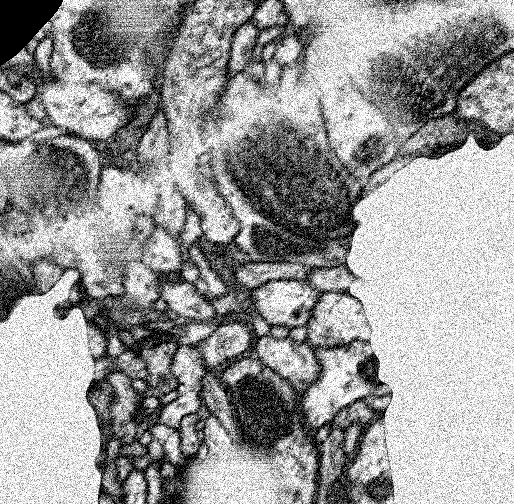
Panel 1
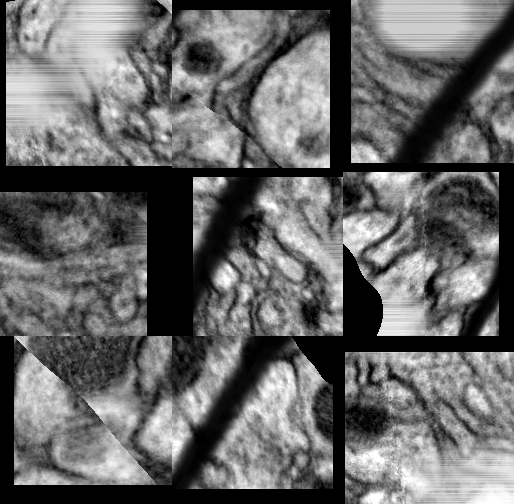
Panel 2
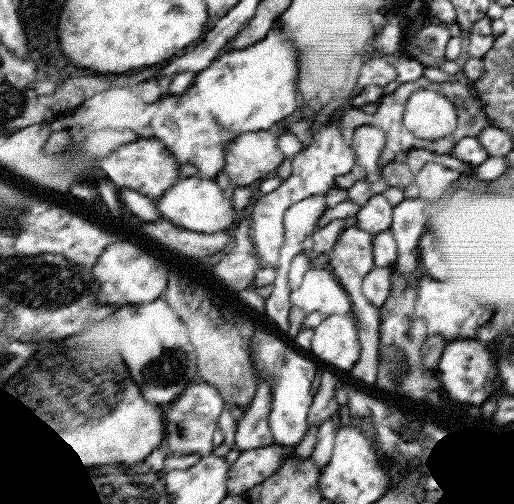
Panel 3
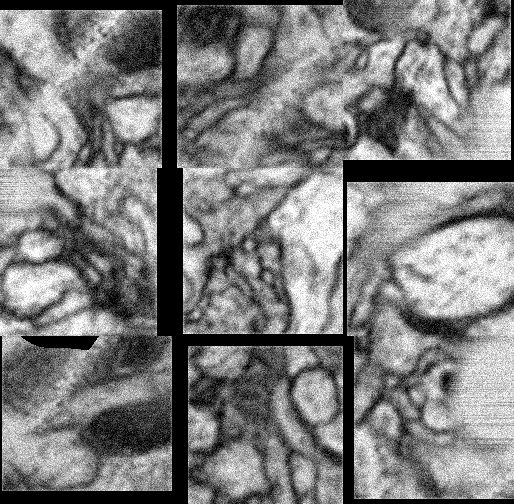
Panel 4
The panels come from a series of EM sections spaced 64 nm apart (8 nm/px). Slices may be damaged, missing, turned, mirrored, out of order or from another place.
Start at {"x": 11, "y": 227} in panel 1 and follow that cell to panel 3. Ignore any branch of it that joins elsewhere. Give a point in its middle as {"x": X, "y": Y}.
{"x": 432, "y": 349}

